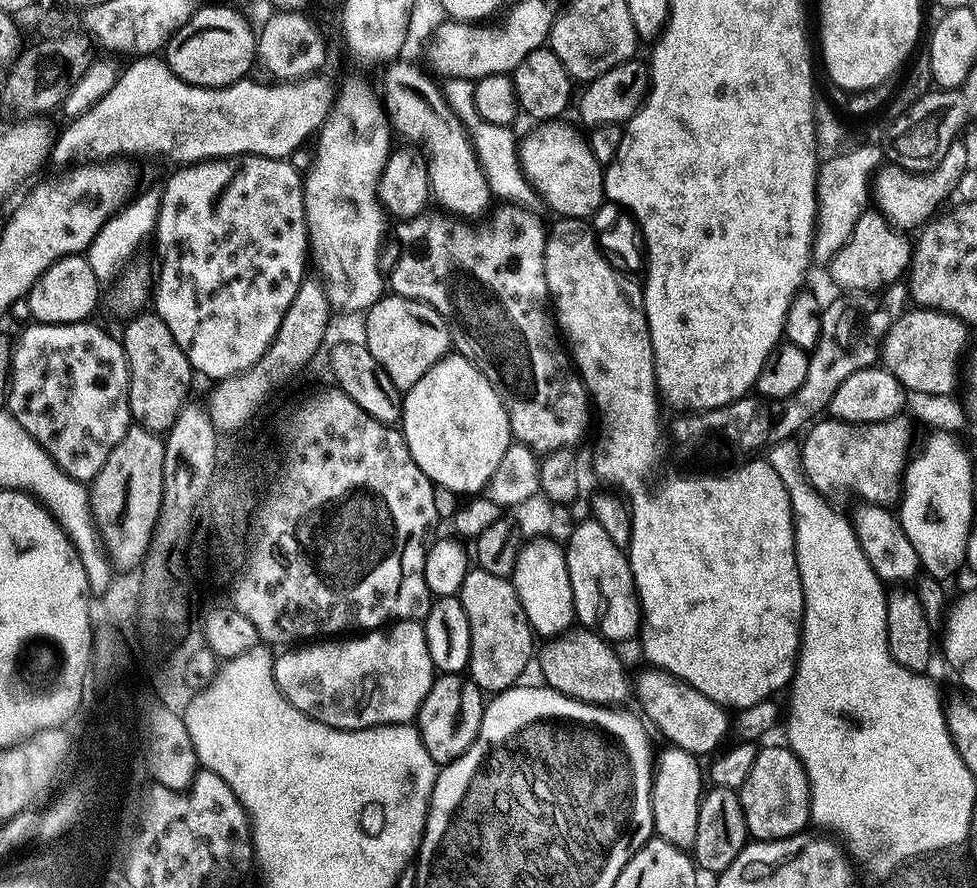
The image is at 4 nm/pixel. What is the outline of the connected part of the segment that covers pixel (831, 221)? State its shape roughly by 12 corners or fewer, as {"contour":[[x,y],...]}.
{"contour":[[879,143],[816,173],[811,259],[827,265],[870,202]]}

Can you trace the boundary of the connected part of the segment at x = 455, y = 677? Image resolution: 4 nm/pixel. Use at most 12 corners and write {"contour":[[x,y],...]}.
{"contour":[[440,674],[416,714],[437,766],[476,741],[485,693]]}

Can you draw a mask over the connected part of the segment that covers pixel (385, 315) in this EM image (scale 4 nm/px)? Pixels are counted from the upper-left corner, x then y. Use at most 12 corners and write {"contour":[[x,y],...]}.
{"contour":[[381,295],[362,343],[397,390],[450,352],[428,304]]}

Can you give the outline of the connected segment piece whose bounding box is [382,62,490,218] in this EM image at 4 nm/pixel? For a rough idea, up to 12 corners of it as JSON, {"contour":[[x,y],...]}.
{"contour":[[411,63],[384,76],[393,133],[424,140],[430,192],[463,217],[490,201],[465,128],[408,88]]}

